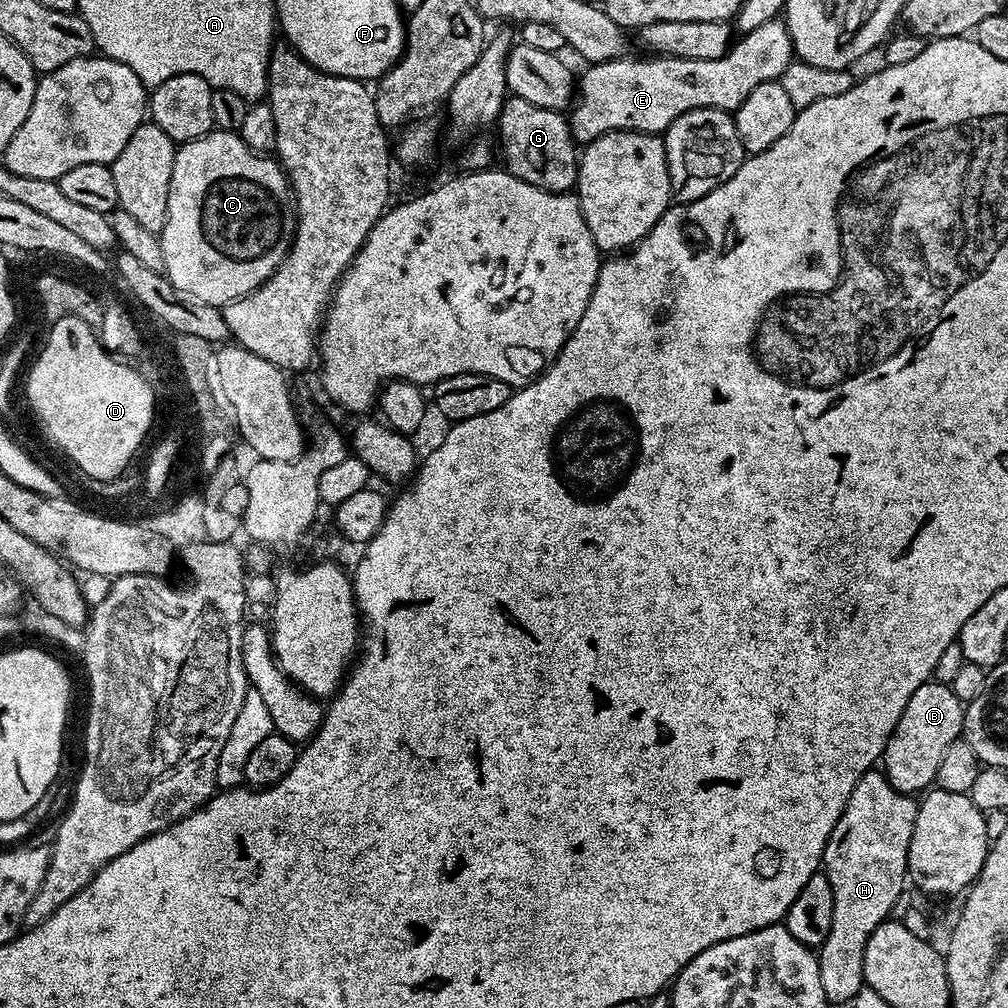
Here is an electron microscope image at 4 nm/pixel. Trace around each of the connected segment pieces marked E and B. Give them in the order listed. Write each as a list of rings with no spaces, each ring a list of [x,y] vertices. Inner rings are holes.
[[[777,18],[758,26],[758,30],[743,33],[722,58],[687,60],[673,56],[656,56],[652,60],[607,60],[601,64],[588,64],[584,77],[579,77],[578,91],[570,108],[572,136],[577,145],[586,146],[607,132],[651,132],[663,134],[682,114],[695,108],[723,108],[735,110],[746,102],[750,90],[762,82],[779,80],[786,66],[793,63],[792,39],[783,19]]]
[[[920,684],[918,690],[910,694],[910,698],[904,701],[902,718],[898,718],[898,726],[894,726],[882,757],[882,771],[894,790],[909,794],[923,793],[935,781],[942,754],[946,754],[946,746],[961,739],[964,710],[965,705],[946,684]]]

